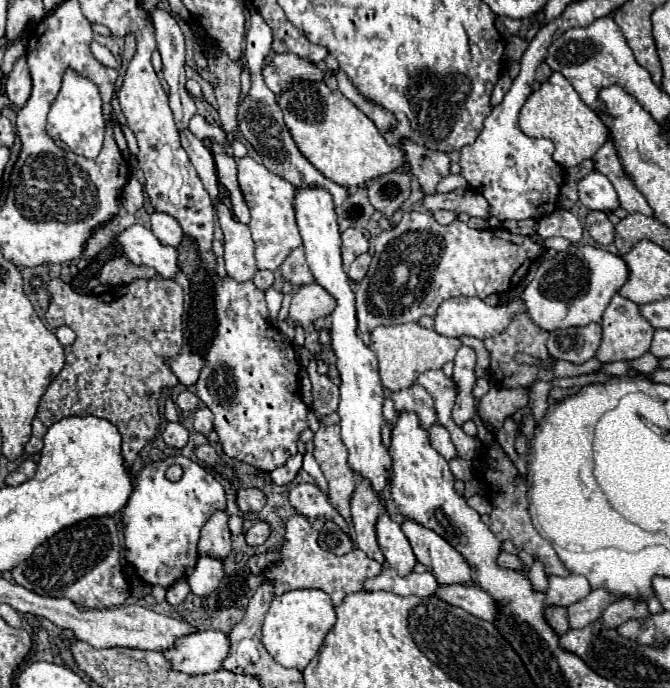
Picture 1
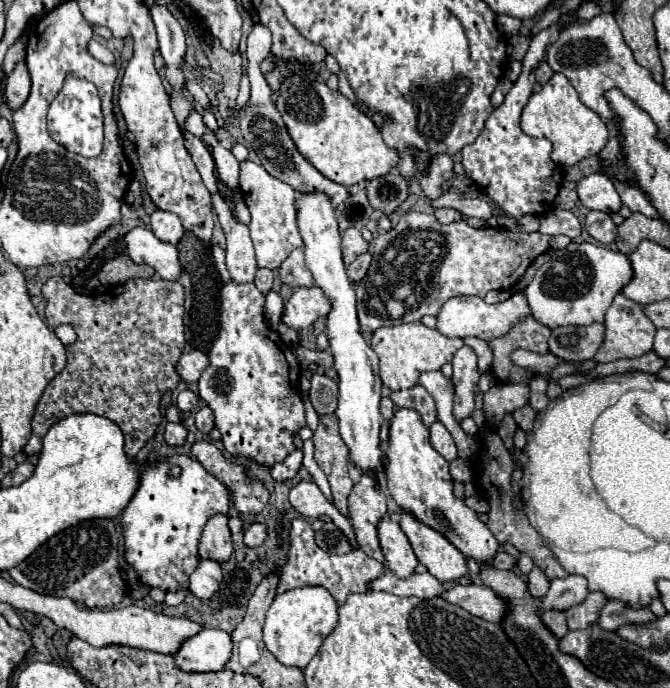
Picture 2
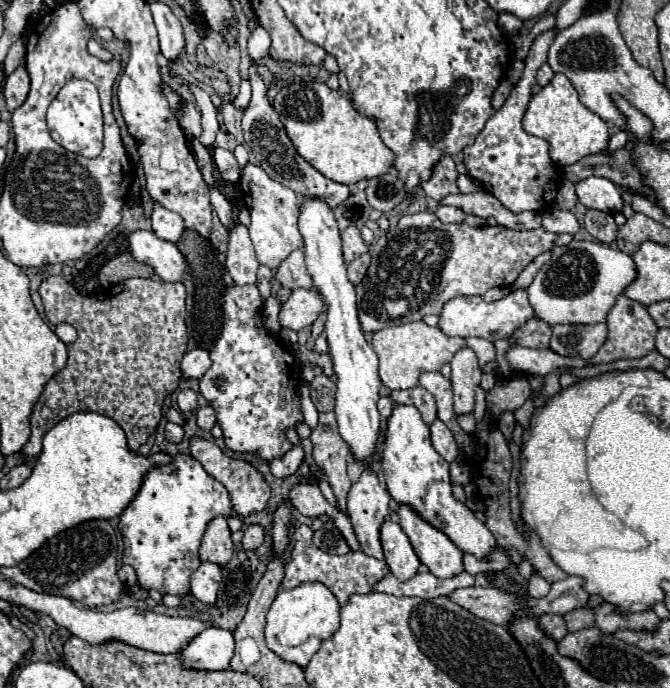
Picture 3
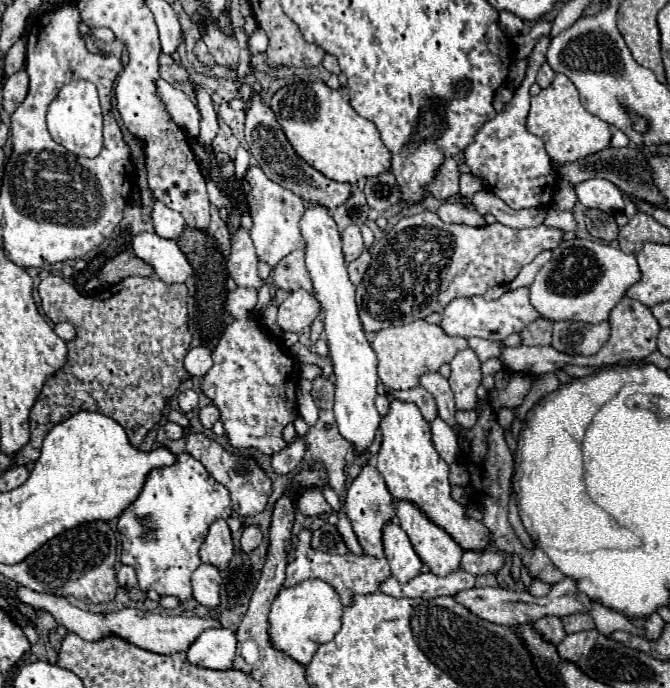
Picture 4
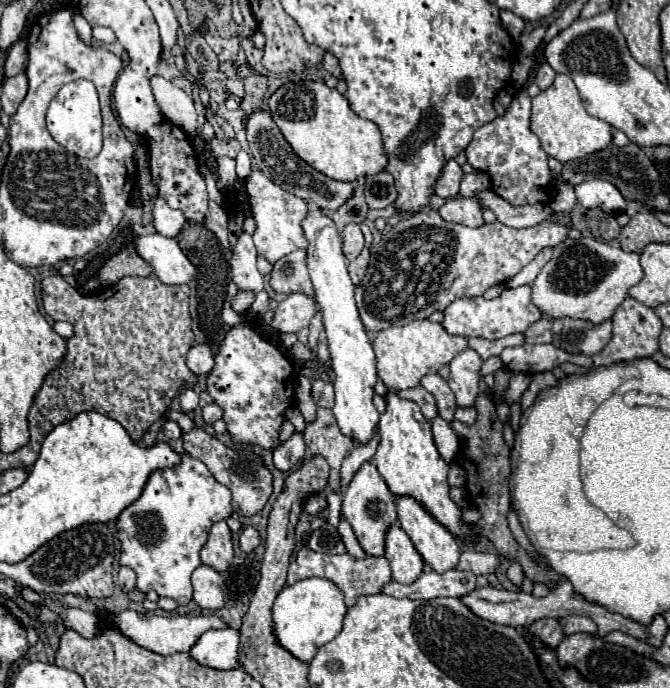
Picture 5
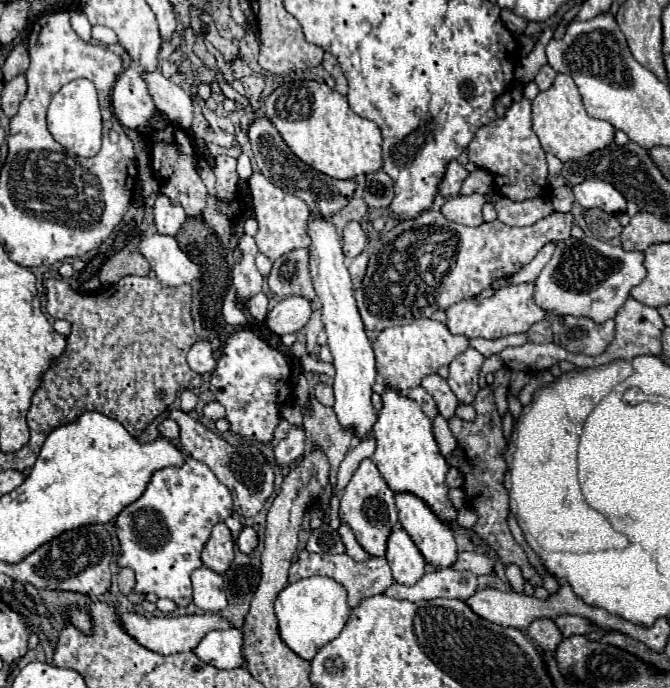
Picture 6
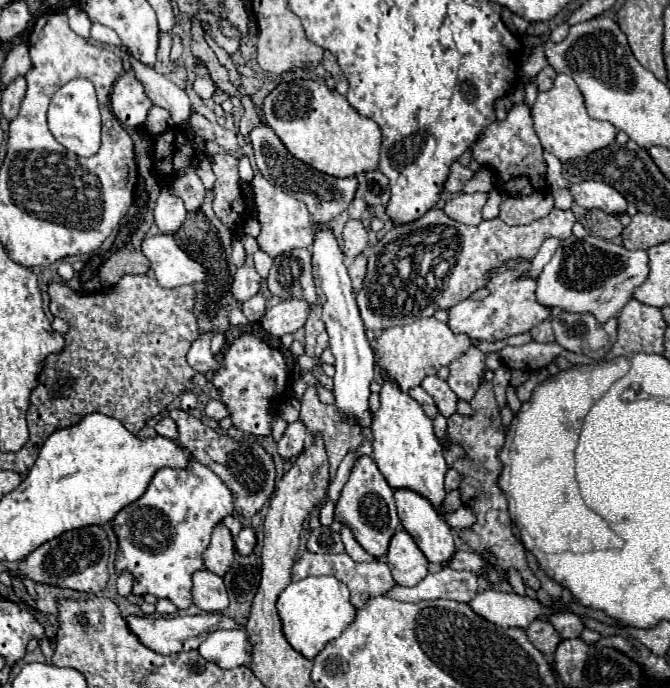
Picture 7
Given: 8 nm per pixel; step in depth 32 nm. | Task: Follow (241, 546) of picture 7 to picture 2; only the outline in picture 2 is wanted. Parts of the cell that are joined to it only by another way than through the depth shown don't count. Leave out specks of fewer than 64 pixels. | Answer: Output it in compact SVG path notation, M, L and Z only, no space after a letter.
M254 522L254 524L244 532L244 544L246 544L248 548L258 548L258 546L264 544L266 536L268 536L268 528L266 528L266 524Z

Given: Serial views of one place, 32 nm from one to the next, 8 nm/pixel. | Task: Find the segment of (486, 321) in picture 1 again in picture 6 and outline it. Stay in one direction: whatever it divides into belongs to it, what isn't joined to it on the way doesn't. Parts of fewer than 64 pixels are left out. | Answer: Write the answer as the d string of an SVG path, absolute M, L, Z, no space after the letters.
M500 278L492 286L496 288L496 294L492 298L460 300L446 310L446 328L452 334L462 334L466 338L496 340L496 338L508 336L508 334L526 332L532 324L544 320L546 312L542 308L538 308L532 300L532 290L534 290L532 284L512 286L510 278Z

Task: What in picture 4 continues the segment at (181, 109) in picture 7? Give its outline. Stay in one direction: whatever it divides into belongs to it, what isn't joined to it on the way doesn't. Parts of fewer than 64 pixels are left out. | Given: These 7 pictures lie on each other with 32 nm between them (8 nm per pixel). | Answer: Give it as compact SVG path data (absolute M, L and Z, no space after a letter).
M158 80L158 94L166 104L166 110L170 112L172 120L192 138L196 138L200 134L200 112L196 108L196 104L192 100L186 98L184 92L180 92L178 88L170 86L166 80Z

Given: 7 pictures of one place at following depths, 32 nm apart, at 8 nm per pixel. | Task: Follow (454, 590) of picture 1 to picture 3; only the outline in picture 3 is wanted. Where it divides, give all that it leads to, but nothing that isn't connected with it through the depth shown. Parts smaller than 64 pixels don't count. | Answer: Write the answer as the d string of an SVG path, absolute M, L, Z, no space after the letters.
M492 586L458 588L456 592L450 592L448 598L474 616L494 624L508 624L508 620L518 612L518 596L510 596Z

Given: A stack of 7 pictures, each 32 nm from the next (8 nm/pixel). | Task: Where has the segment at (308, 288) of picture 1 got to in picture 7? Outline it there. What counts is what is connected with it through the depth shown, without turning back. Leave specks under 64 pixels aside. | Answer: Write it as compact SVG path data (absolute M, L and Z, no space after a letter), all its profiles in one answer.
M282 300L266 310L262 318L262 328L274 338L292 334L306 324L308 312L310 304L306 300Z

